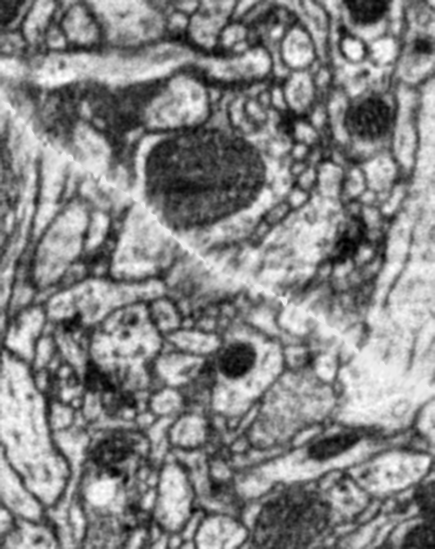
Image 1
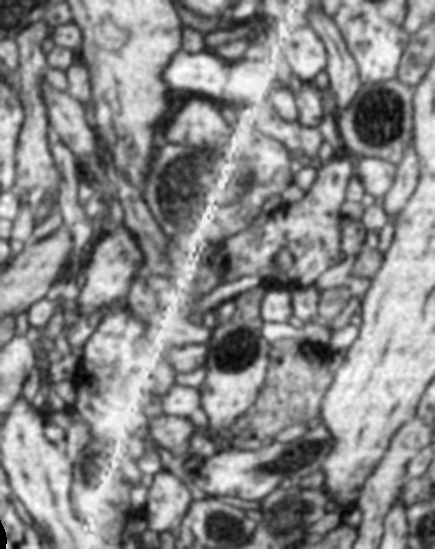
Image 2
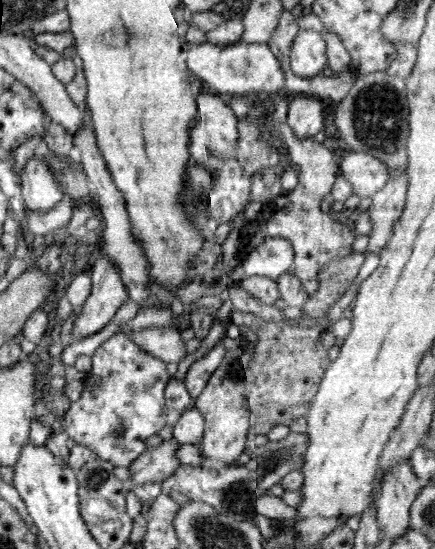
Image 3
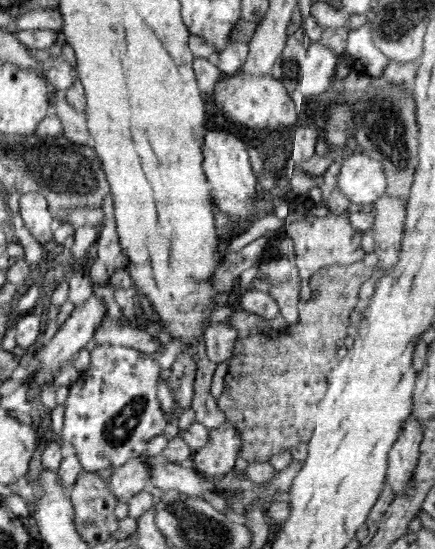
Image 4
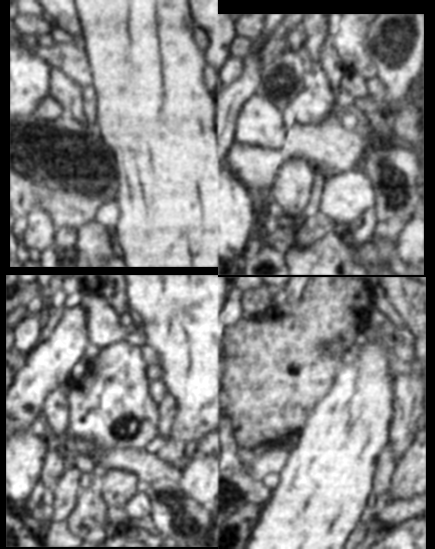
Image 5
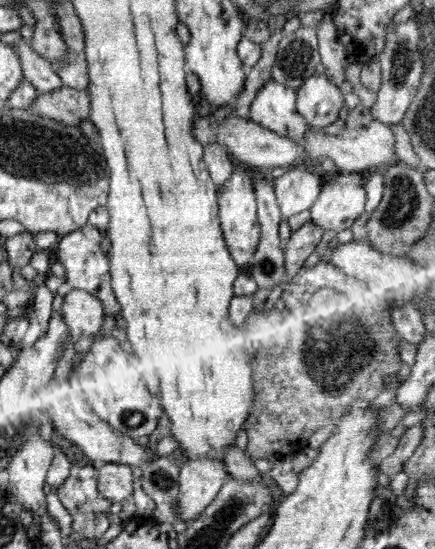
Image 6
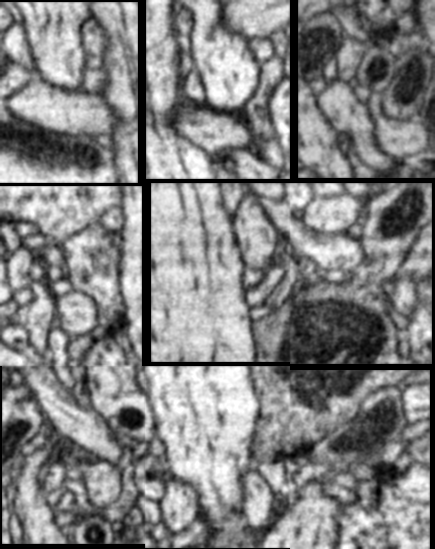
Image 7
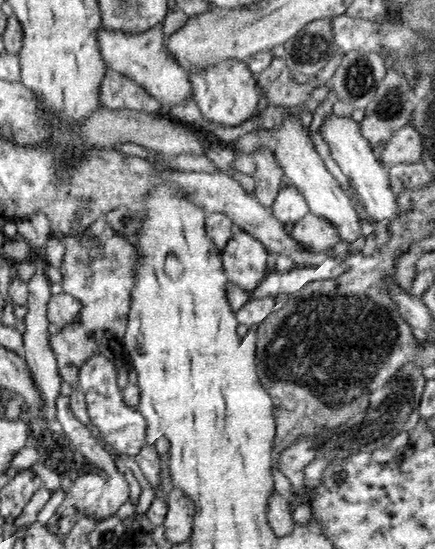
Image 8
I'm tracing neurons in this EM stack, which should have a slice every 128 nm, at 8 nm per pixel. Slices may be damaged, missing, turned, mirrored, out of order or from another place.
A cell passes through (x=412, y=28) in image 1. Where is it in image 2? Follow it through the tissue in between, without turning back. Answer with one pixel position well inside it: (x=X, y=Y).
(x=423, y=47)

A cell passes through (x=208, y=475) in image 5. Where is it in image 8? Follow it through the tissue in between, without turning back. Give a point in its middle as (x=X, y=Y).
(x=179, y=523)

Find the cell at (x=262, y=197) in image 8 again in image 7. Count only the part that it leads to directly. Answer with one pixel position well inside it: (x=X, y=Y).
(x=273, y=71)

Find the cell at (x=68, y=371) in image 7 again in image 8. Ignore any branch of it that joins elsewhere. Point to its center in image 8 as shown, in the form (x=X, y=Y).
(x=78, y=435)

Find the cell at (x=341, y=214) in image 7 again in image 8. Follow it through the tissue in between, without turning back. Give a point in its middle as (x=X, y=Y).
(x=317, y=234)

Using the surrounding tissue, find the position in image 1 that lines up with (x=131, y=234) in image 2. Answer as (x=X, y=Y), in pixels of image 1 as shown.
(x=139, y=229)

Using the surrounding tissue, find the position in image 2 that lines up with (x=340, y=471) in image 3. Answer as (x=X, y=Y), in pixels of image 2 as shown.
(x=345, y=477)

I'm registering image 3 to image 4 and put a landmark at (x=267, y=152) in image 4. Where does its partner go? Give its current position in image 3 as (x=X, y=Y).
(x=264, y=129)

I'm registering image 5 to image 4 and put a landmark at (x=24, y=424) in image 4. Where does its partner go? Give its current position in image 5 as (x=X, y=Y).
(x=27, y=421)

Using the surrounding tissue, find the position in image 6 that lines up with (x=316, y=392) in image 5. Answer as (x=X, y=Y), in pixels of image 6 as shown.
(x=329, y=399)

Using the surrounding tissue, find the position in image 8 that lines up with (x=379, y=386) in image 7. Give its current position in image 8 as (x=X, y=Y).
(x=392, y=377)

